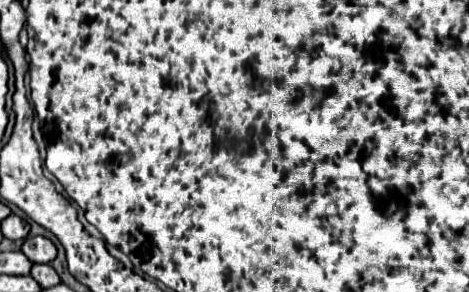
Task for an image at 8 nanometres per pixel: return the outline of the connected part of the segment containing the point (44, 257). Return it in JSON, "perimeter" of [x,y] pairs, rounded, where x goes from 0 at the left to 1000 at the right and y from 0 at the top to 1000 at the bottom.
{"perimeter":[[[70,808],[49,829],[49,870],[70,897],[70,904],[104,904],[122,877],[117,836],[96,815],[96,808]]]}

